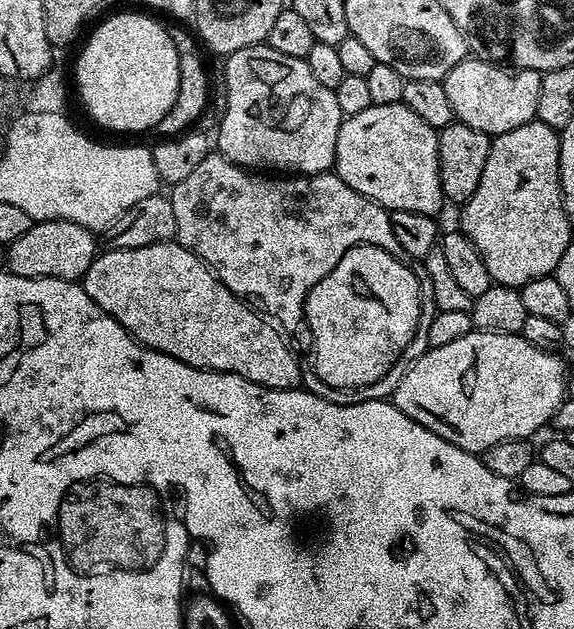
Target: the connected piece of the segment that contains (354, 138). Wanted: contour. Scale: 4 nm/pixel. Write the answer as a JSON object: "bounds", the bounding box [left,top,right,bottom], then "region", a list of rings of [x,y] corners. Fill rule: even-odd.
{"bounds":[333,103,446,217],"region":[[[404,103],[373,104],[359,114],[342,119],[341,129],[335,142],[335,162],[333,163],[335,175],[343,182],[347,182],[351,190],[363,194],[368,200],[375,201],[389,212],[411,210],[415,214],[436,217],[441,204],[446,203],[439,174],[437,133],[438,129],[432,128]]]}

